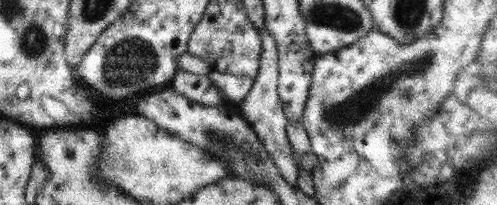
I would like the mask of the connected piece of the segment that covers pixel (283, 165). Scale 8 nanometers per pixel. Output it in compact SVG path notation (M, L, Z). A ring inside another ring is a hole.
M264 26L261 29L260 48L261 51L258 57L256 76L254 77L247 95L243 97L243 100L241 100L240 103L237 103L240 108L235 112L241 115L241 117L251 126L257 139L260 140L262 147L270 156L281 179L284 179L287 185L296 187L298 169L295 163L293 163L291 147L286 138L285 131L288 119L285 117L283 108L281 108L281 103L279 103L276 91L278 76L278 65L276 64L277 48L275 47L273 37L267 33L267 29L265 29Z

